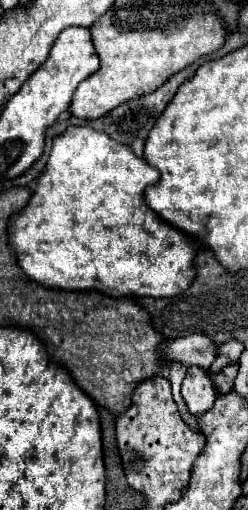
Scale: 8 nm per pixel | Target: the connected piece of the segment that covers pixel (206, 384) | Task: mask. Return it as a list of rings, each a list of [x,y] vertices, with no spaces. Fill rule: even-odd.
[[[188,367],[188,373],[182,381],[182,397],[192,415],[200,415],[214,405],[214,385],[206,369]]]

